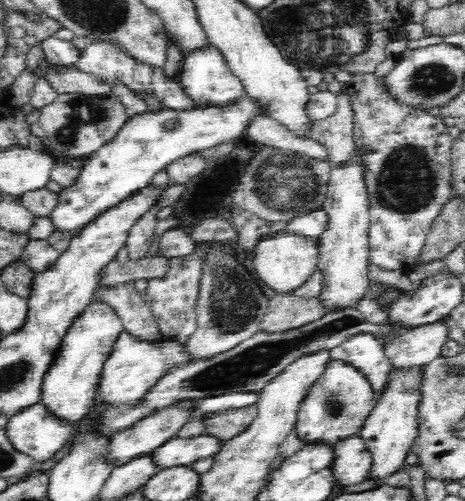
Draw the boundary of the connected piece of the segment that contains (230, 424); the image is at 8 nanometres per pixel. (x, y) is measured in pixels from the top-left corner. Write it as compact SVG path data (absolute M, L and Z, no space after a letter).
M254 404L245 408L224 411L224 413L205 415L203 422L207 435L223 443L244 433L257 415L257 404Z

